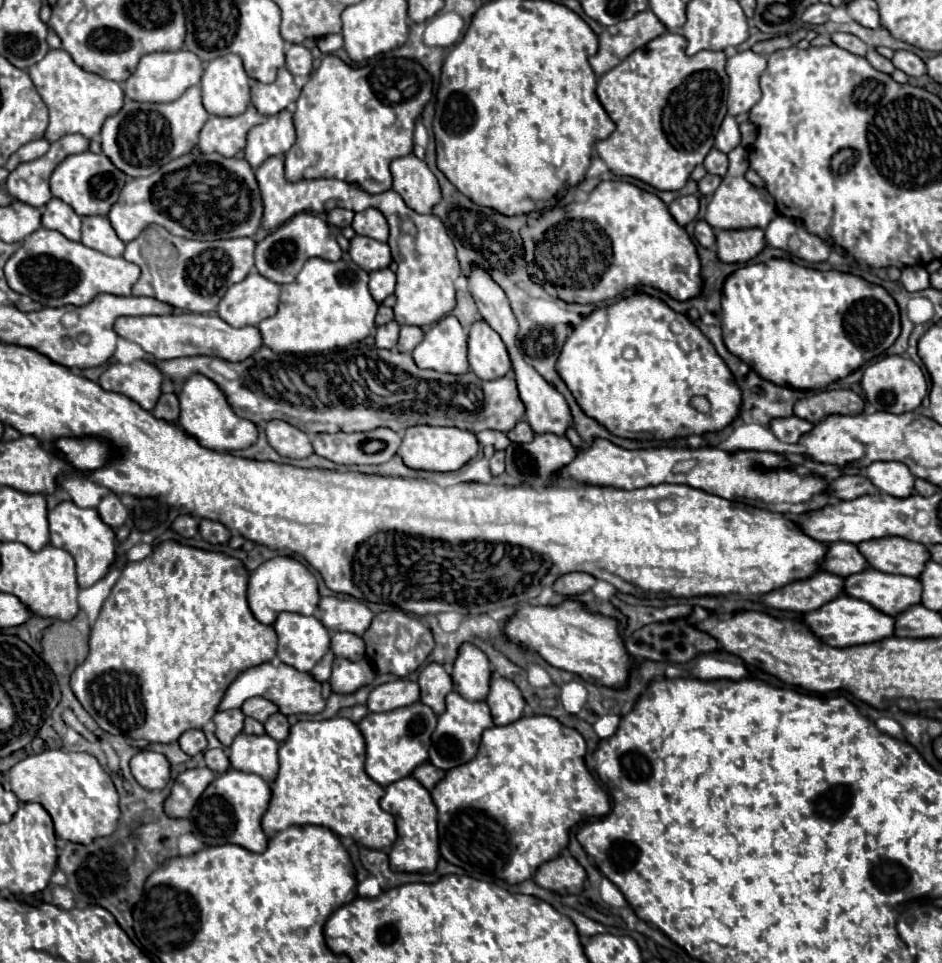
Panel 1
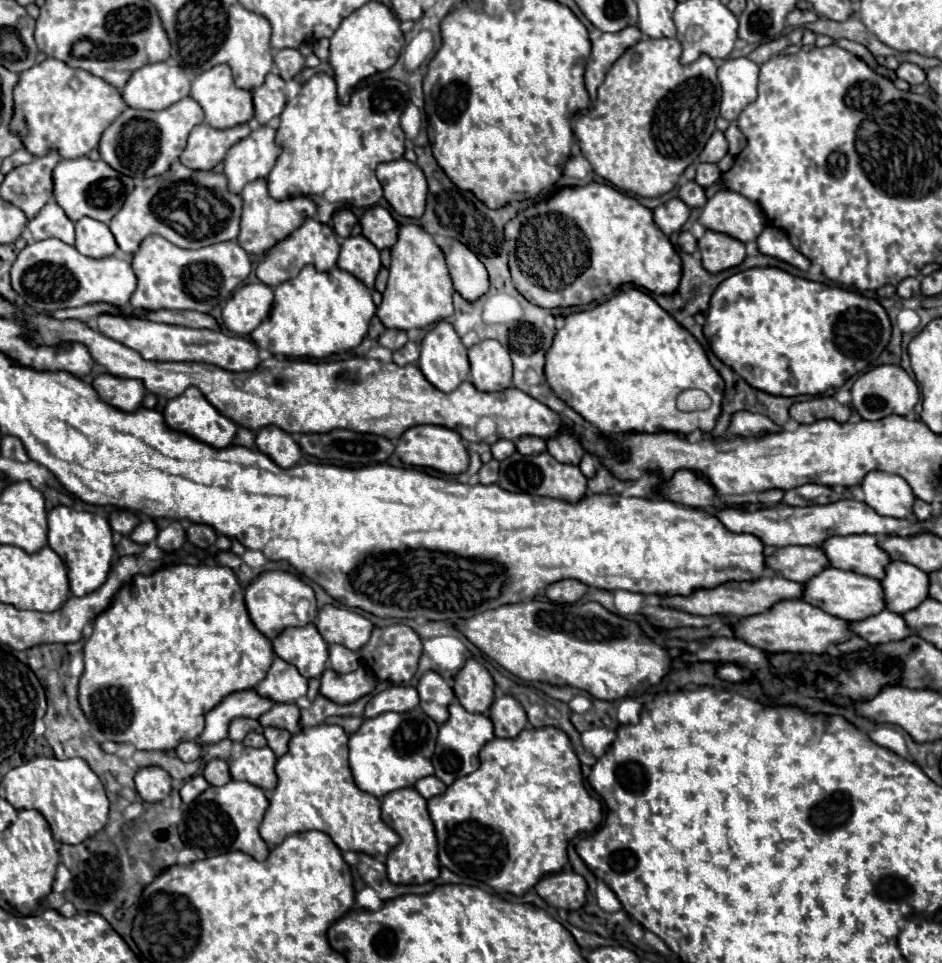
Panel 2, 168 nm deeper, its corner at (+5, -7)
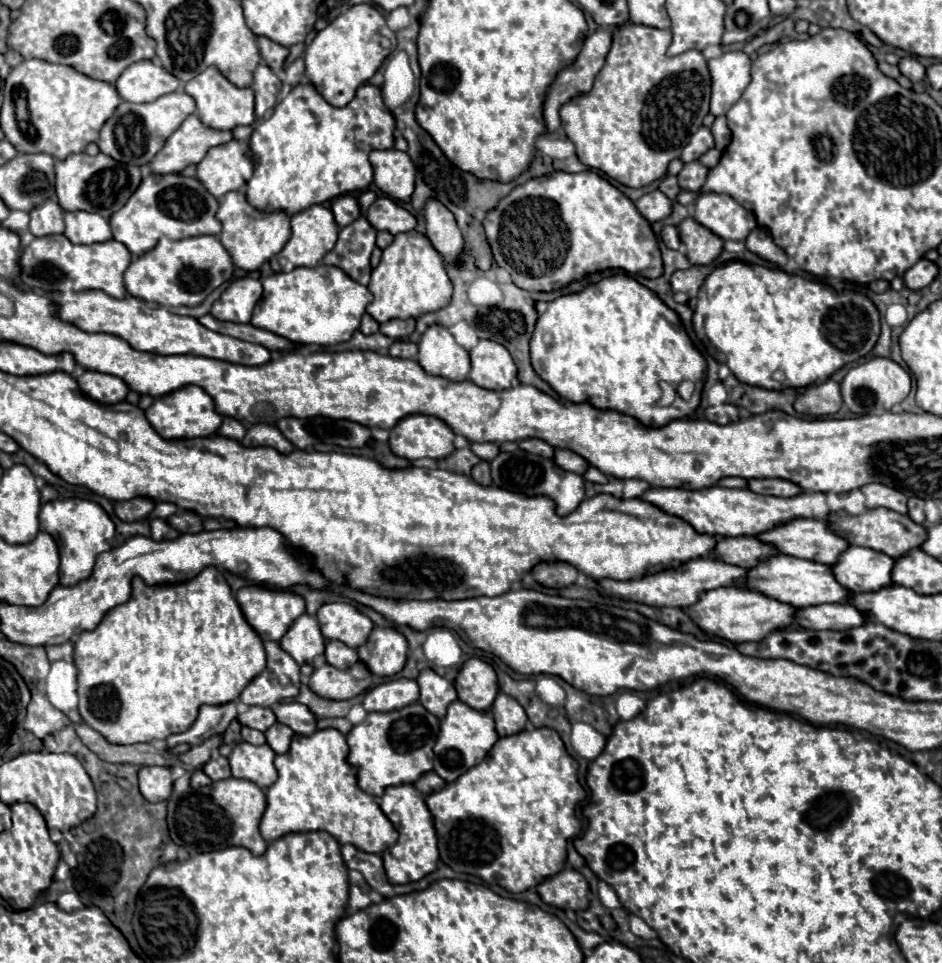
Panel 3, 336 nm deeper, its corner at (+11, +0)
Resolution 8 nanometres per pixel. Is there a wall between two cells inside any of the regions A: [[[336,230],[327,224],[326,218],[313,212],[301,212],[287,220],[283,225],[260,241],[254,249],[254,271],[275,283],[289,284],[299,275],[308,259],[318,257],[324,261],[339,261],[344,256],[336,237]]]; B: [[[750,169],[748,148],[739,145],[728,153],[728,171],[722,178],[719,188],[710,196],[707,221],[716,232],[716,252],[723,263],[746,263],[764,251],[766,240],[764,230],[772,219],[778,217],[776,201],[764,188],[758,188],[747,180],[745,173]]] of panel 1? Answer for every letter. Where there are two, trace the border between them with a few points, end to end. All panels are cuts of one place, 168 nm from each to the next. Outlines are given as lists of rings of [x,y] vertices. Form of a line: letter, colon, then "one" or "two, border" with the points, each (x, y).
A: one
B: two, border (764, 229), (752, 226), (738, 229), (717, 229), (715, 231)

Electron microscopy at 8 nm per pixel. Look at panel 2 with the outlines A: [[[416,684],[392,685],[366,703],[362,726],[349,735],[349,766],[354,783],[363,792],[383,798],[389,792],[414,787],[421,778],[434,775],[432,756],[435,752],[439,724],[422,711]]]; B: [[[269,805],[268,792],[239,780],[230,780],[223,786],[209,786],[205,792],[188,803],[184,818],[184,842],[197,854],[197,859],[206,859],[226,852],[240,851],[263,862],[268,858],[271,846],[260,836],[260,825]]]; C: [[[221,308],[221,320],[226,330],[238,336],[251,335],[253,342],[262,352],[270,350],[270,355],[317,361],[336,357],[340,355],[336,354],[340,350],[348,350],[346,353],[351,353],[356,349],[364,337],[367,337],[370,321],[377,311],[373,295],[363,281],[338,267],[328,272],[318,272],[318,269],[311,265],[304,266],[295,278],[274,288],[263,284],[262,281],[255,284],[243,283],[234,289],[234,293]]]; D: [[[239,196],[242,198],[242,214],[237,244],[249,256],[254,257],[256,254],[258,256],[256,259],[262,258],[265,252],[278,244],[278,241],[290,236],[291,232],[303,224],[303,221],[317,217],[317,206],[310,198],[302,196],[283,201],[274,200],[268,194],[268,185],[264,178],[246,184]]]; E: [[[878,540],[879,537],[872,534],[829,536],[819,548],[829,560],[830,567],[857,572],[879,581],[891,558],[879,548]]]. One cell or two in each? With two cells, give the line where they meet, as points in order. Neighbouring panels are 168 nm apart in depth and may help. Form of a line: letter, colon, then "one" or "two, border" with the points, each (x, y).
A: two, border (419, 705), (408, 711), (384, 711), (364, 719)
B: one
C: two, border (273, 288), (273, 302), (270, 311), (251, 334)
D: one
E: one

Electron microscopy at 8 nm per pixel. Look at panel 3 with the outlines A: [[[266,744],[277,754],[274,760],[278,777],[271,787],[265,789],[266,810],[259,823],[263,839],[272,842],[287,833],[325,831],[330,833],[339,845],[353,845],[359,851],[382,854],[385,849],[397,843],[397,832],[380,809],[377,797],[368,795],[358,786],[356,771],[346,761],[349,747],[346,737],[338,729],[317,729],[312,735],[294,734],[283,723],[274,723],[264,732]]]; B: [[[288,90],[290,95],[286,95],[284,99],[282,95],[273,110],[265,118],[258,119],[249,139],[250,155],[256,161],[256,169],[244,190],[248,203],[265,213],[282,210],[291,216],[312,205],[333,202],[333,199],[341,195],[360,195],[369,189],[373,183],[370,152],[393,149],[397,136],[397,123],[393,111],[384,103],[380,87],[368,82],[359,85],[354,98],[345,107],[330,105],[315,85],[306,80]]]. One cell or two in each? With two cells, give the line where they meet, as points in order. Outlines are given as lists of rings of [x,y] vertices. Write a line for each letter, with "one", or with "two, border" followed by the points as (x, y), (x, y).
A: two, border (294, 734), (288, 742), (287, 751), (277, 754)
B: one

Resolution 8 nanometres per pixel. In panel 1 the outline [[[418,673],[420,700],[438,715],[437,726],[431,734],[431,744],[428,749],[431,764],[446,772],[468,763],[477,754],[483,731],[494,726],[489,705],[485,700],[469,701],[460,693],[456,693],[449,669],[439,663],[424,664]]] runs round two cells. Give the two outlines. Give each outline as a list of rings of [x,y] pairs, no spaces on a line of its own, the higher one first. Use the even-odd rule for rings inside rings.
[[[429,662],[418,673],[421,702],[438,716],[441,715],[446,709],[446,695],[454,691],[449,669],[439,663]]]
[[[449,692],[445,698],[446,709],[438,716],[437,726],[431,734],[431,744],[428,749],[429,760],[435,768],[449,771],[458,765],[468,763],[474,759],[480,745],[481,737],[485,729],[494,726],[491,710],[486,701],[469,701],[460,693]]]

